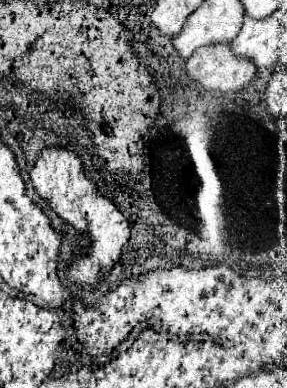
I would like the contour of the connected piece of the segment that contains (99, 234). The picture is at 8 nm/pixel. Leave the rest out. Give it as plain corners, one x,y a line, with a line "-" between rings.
62,146
44,148
32,166
30,178
36,192
42,198
48,198
48,204
54,208
54,212
60,214
62,220
72,224
76,230
90,234
92,248
86,256
76,258
72,262
72,266
68,268
68,278
80,284
82,288
94,288
98,280
118,262
122,246
130,238
128,218
116,208
116,204
110,198
106,198
98,190
96,182
86,176
80,156
68,148

